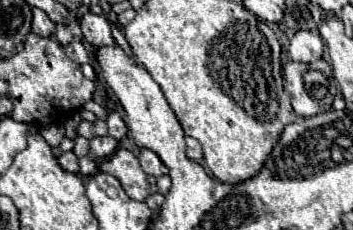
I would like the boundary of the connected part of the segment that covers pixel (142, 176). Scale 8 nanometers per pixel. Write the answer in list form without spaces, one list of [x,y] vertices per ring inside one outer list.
[[[117,148],[111,156],[97,162],[101,172],[107,172],[115,176],[121,186],[125,188],[125,194],[133,200],[145,200],[149,196],[149,184],[147,174],[141,170],[139,160],[133,156],[133,152],[125,148]]]

